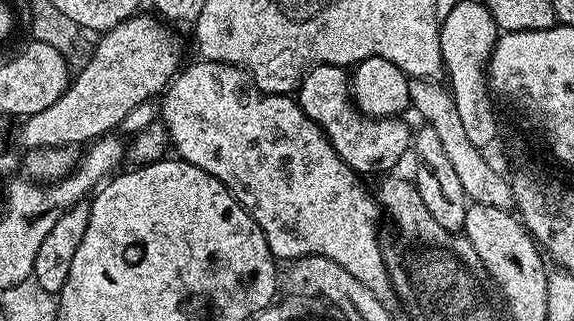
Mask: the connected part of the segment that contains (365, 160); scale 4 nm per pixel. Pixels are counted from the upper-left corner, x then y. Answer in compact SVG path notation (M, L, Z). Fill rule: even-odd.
M334 64L313 65L301 80L295 93L295 99L297 105L303 110L303 114L307 114L307 118L311 118L311 122L315 122L325 131L325 137L331 142L335 154L339 154L339 158L343 162L347 162L347 166L351 166L353 171L358 174L364 174L364 172L392 173L396 169L393 167L404 158L405 151L407 153L410 151L411 129L409 130L408 126L404 124L404 119L395 116L374 118L360 112L353 102L351 76L346 69Z

